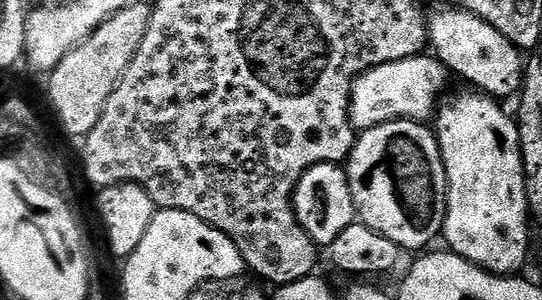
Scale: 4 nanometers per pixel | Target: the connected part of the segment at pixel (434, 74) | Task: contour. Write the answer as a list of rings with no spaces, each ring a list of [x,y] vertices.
[[[428,53],[371,67],[368,71],[363,71],[352,84],[348,120],[357,132],[368,131],[391,119],[412,119],[415,123],[424,123],[433,118],[441,98],[439,95],[443,93],[448,79],[450,80],[448,68]]]

